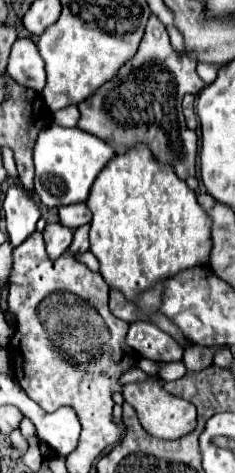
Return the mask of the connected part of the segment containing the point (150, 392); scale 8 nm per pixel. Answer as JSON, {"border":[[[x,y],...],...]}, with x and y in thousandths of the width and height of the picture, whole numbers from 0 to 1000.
{"border":[[[617,803],[617,808],[583,808],[583,812],[532,812],[523,841],[532,841],[532,850],[549,850],[574,863],[583,884],[591,884],[600,901],[617,905],[617,913],[643,918],[643,922],[660,922],[660,926],[753,930],[753,926],[804,918],[813,909],[830,909],[830,901],[838,901],[830,858],[813,850],[787,850],[787,846],[719,833],[668,803]]]}

